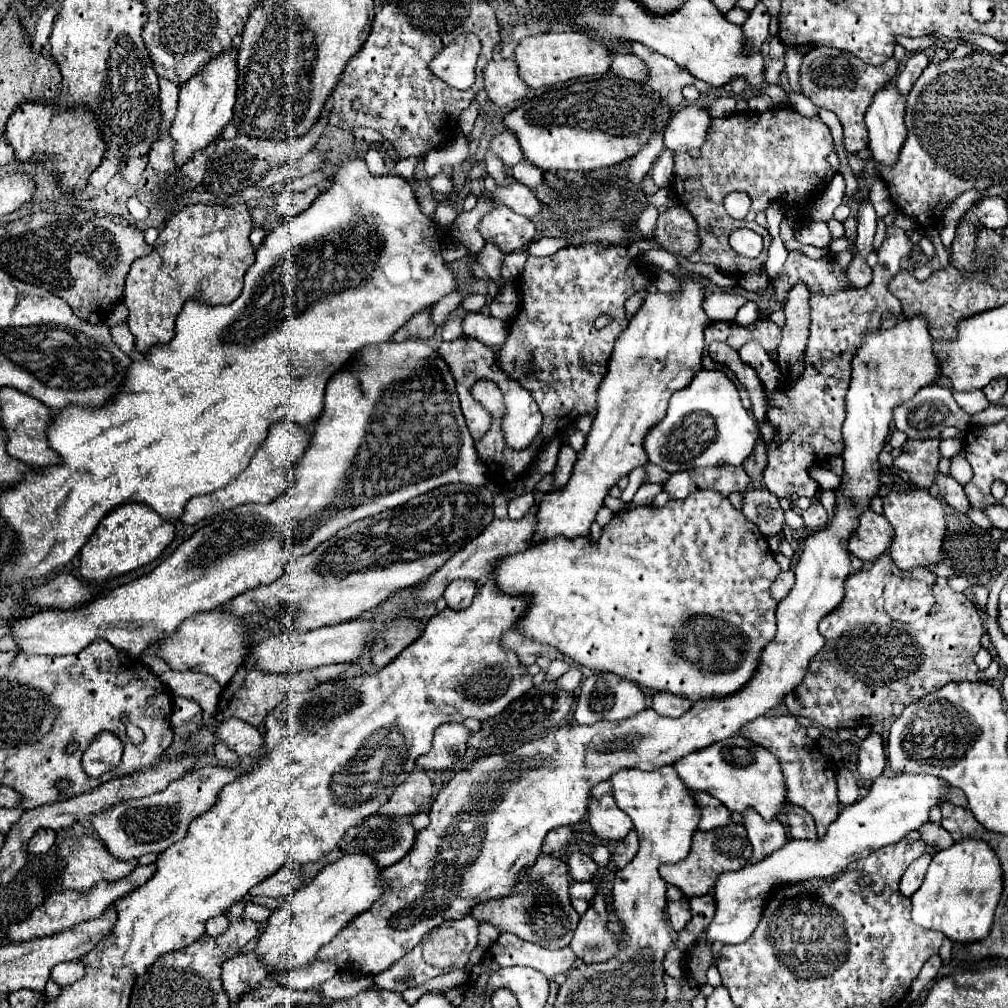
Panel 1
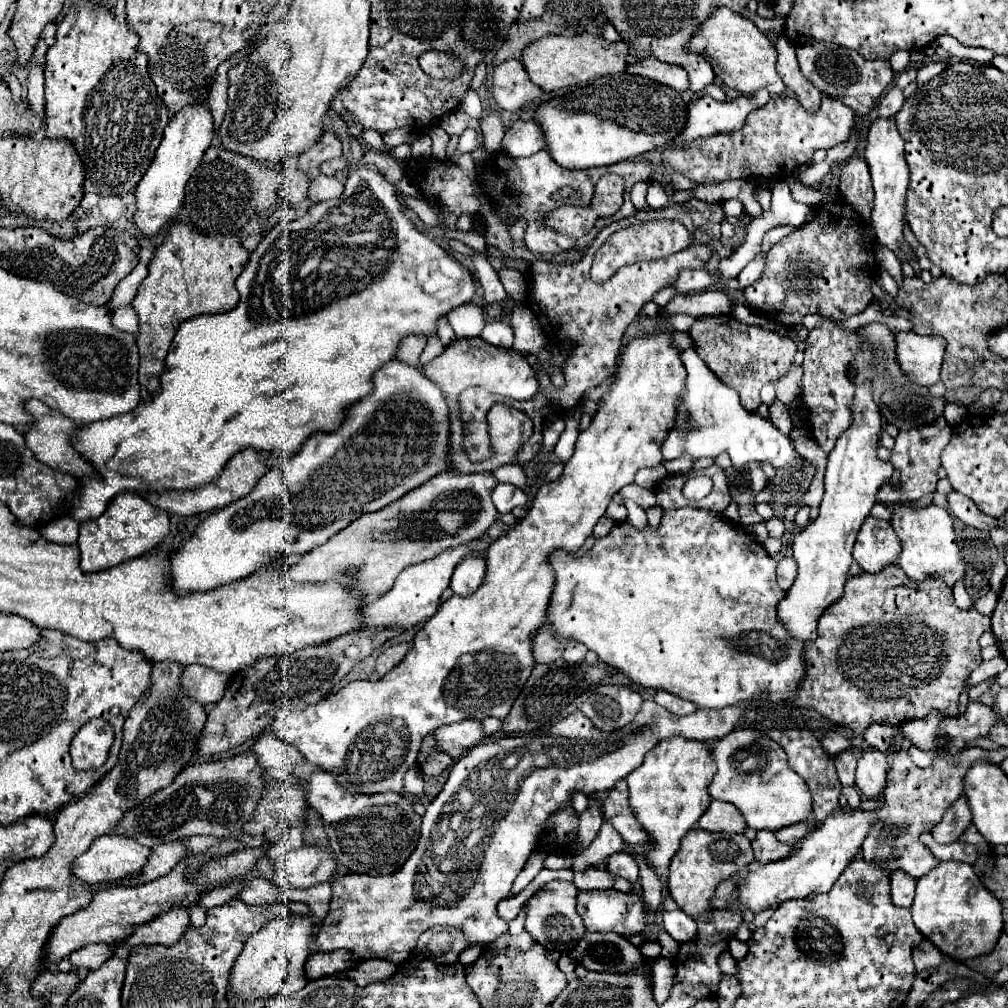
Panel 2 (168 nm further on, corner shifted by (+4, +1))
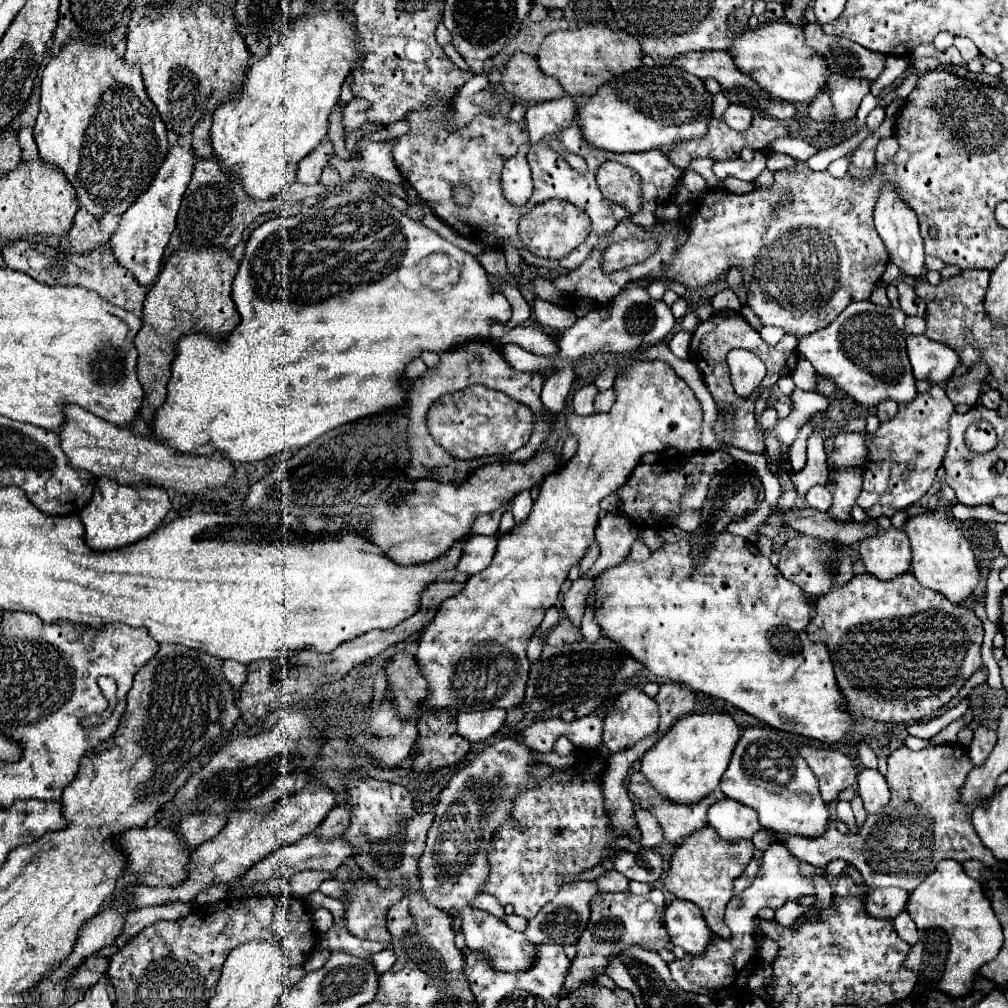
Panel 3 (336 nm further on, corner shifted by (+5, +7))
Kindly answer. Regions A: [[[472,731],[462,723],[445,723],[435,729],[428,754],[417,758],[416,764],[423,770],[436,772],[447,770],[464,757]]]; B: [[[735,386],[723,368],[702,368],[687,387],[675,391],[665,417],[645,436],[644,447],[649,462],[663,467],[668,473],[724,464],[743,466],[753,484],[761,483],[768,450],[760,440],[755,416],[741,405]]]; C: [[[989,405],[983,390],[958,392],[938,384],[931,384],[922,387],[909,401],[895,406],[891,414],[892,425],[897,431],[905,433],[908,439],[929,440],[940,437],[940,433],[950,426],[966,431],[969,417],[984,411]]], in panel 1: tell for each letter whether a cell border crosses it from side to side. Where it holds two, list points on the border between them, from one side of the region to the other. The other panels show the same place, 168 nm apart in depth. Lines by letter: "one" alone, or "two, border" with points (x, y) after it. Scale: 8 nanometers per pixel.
A: one
B: two, border (759, 439), (753, 451), (742, 463), (743, 465)
C: two, border (952, 391), (954, 400), (969, 416)

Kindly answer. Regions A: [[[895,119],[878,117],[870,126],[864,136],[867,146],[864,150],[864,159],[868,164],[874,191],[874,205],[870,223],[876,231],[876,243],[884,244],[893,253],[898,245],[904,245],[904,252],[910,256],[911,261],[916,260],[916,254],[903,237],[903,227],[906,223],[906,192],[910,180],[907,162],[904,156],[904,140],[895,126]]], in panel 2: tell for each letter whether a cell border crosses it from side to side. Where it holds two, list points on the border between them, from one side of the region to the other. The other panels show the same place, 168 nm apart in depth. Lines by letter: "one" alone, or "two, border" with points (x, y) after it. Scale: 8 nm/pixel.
A: one

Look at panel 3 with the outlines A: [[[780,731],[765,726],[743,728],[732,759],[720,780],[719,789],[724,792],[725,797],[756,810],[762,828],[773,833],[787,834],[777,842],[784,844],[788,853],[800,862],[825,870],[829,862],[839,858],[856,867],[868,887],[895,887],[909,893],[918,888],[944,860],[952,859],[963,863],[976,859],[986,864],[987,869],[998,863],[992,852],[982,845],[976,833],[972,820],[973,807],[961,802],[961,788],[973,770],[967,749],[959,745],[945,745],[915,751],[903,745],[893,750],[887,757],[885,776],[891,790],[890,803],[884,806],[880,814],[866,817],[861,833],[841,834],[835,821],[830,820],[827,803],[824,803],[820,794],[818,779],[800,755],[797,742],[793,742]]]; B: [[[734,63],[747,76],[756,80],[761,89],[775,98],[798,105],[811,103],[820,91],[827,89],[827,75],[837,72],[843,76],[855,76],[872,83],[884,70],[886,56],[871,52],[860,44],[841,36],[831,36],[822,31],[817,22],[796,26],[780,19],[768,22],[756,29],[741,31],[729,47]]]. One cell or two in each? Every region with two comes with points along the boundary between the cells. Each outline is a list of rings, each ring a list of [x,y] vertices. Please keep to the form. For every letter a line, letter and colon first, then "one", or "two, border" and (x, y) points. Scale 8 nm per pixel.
A: two, border (830, 820), (827, 823), (826, 831), (817, 838), (794, 834), (787, 835)
B: two, border (803, 27), (804, 40), (827, 61), (829, 72)

